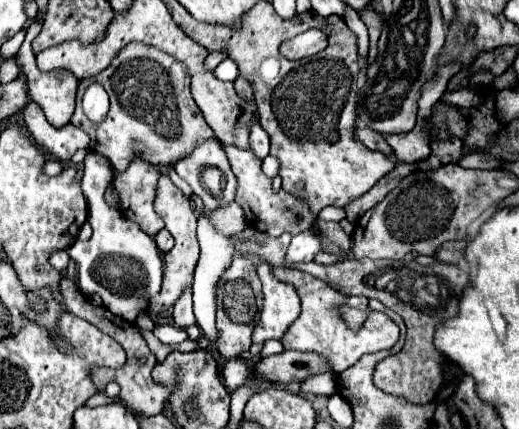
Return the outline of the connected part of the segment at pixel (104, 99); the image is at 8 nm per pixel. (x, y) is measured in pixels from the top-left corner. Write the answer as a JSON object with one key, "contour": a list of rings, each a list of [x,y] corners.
{"contour":[[[94,82],[85,91],[83,108],[87,117],[94,123],[105,120],[105,116],[109,112],[109,96],[99,82]]]}

